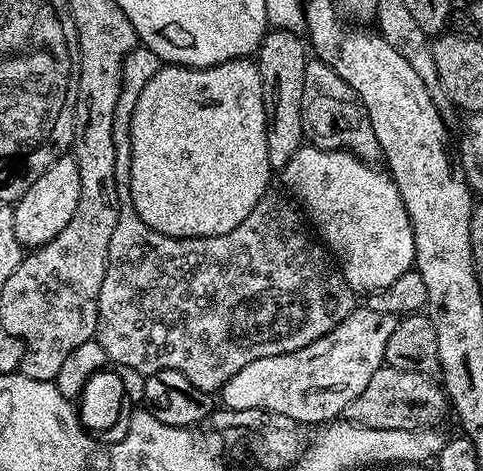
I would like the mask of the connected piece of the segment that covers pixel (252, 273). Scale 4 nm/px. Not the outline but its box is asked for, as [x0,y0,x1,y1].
[94,45,358,393]

